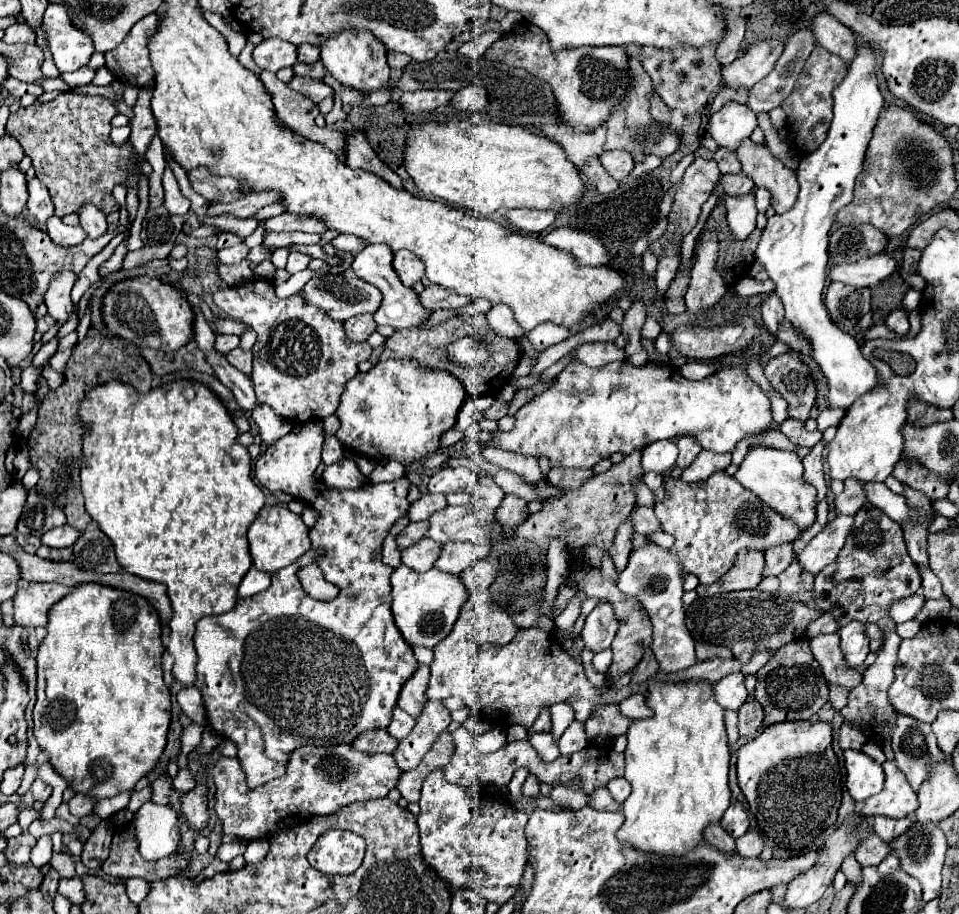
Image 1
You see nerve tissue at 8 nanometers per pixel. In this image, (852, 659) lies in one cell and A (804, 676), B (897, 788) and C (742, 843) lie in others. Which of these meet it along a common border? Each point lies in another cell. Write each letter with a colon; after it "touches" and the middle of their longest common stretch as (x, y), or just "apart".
A: apart
B: apart
C: apart

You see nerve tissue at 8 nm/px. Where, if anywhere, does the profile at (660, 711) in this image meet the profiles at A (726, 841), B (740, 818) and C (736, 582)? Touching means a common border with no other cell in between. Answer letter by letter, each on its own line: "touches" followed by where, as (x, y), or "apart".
A: touches (704, 828)
B: touches (724, 811)
C: apart

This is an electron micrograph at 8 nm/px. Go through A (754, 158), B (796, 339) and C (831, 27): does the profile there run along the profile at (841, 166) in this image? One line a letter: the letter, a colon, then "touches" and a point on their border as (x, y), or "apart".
A: touches (797, 194)
B: touches (800, 334)
C: touches (854, 56)

